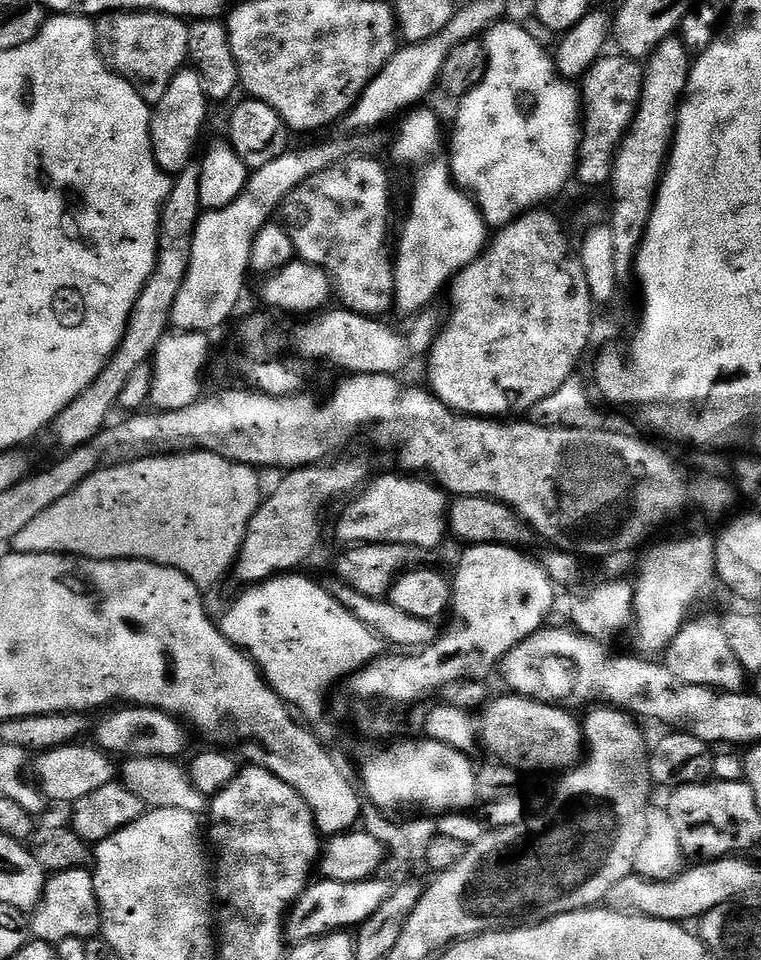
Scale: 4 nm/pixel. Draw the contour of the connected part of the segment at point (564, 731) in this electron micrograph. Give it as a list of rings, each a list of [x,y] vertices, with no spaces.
[[[515,694],[507,695],[497,695],[479,713],[478,727],[483,747],[488,747],[497,761],[525,773],[536,772],[539,768],[571,769],[586,748],[581,721],[575,720],[572,717],[575,715],[567,708],[540,704]]]

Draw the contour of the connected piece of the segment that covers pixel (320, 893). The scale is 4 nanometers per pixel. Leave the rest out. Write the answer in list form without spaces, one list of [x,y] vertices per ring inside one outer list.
[[[320,878],[309,883],[295,904],[291,905],[284,921],[287,943],[301,944],[316,940],[320,936],[329,936],[332,932],[359,929],[371,916],[378,914],[378,906],[382,906],[382,902],[386,902],[386,898],[392,893],[393,885],[380,879],[334,882]]]

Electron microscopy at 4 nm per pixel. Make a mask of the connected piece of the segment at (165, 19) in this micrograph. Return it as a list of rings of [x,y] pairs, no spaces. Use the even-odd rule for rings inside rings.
[[[106,12],[95,21],[95,26],[96,46],[100,50],[100,57],[108,63],[112,71],[117,72],[126,82],[130,82],[150,106],[160,101],[162,94],[166,94],[166,86],[170,86],[177,72],[189,63],[189,25],[179,16],[167,16],[161,12]]]

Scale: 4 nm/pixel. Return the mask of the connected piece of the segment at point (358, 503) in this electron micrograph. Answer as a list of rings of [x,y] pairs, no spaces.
[[[412,474],[399,475],[377,475],[359,495],[341,507],[345,508],[336,520],[336,536],[341,545],[405,544],[431,550],[443,542],[444,535],[449,535],[449,493],[431,479],[417,478]]]

